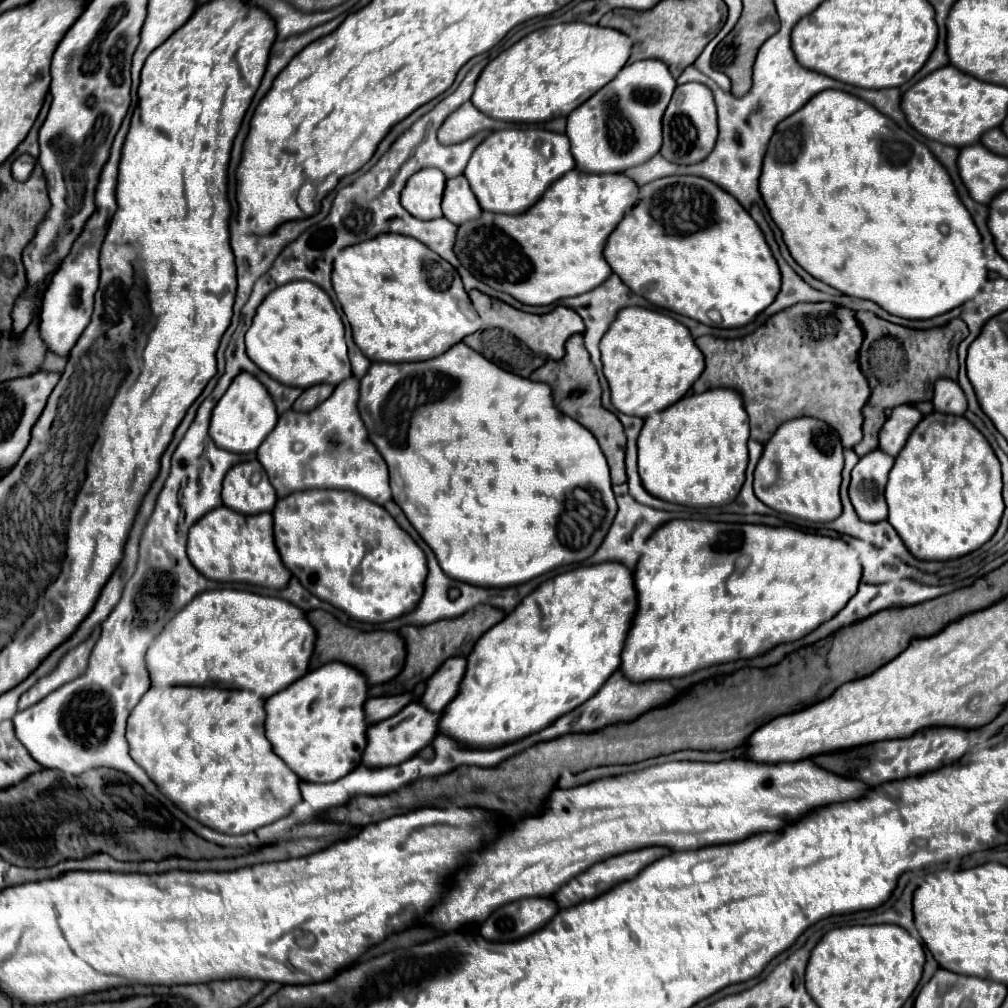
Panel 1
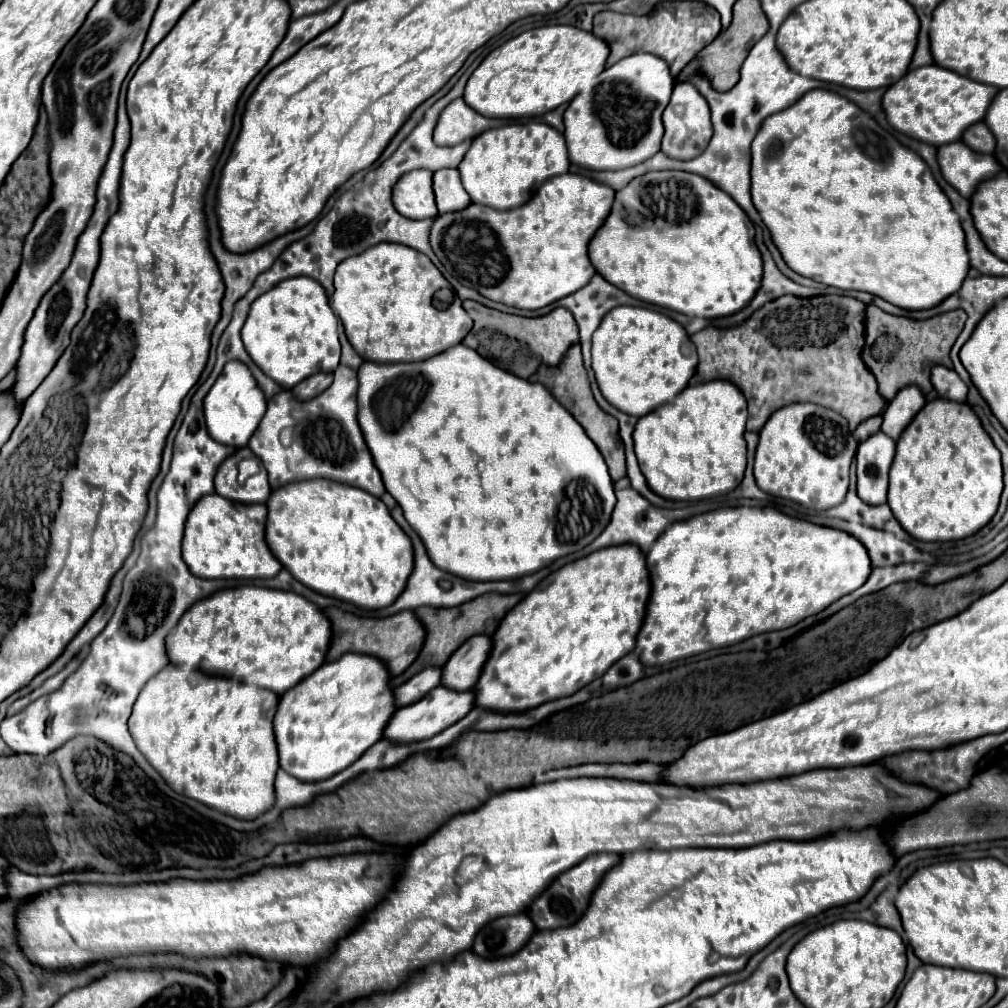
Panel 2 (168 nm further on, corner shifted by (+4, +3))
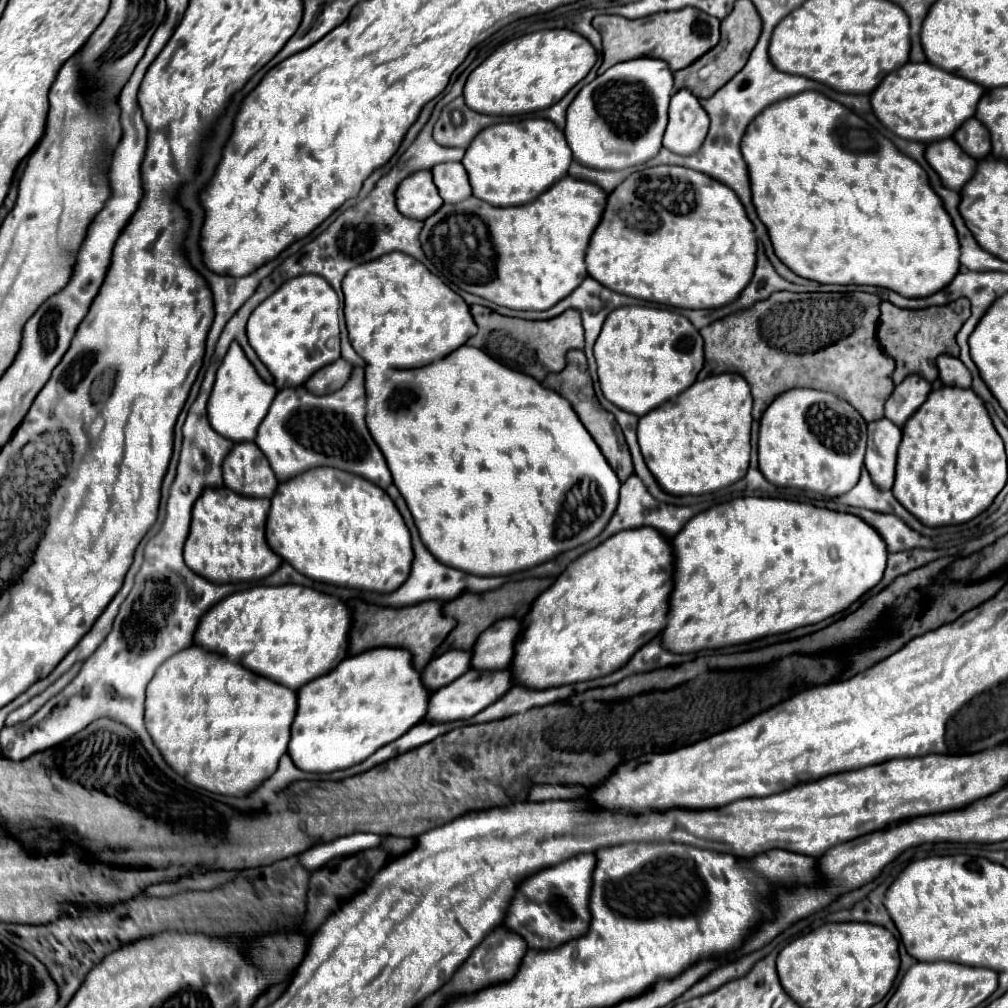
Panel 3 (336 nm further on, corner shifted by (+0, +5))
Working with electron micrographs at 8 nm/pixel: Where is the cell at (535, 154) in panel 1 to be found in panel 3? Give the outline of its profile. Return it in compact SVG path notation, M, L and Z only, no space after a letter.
M524 119L520 123L496 123L486 129L482 129L470 147L466 149L466 155L462 159L462 165L468 171L472 195L496 205L496 207L514 207L534 201L542 191L550 189L558 179L568 175L568 143L564 139L564 133L548 119Z

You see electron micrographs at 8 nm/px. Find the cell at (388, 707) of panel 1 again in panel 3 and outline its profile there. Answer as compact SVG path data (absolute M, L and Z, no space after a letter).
M452 649L452 651L446 651L444 655L432 659L430 665L422 673L426 687L436 691L436 689L452 683L454 679L458 679L460 675L464 675L470 669L470 659L472 659L472 653L462 651L462 649Z

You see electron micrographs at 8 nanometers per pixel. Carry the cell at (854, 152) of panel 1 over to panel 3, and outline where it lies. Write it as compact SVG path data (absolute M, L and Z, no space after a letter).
M806 91L798 93L794 97L788 97L784 101L772 103L766 107L762 113L754 117L754 121L748 125L744 137L742 137L742 157L748 167L748 177L750 177L750 189L752 189L752 203L756 207L756 213L760 221L766 225L772 247L776 257L792 269L796 275L804 279L812 279L818 283L836 283L836 285L874 285L874 287L884 287L892 289L904 297L928 297L940 289L944 289L950 279L958 273L960 267L960 247L958 247L958 237L952 225L950 215L942 207L942 201L938 195L930 189L928 175L926 171L908 155L900 153L890 139L886 139L882 133L874 131L864 119L860 119L856 113L846 109L844 105L828 99L826 95L818 91Z

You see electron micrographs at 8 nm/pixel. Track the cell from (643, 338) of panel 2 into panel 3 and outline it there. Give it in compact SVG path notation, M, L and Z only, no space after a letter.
M630 305L618 307L618 311L606 317L594 345L594 355L604 397L618 409L642 417L696 381L704 363L704 343L698 329L684 315L668 309Z

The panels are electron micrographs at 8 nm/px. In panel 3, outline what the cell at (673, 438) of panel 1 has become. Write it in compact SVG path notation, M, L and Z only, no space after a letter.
M738 373L696 381L678 397L640 417L638 443L658 485L672 495L704 495L742 479L750 463L752 395Z

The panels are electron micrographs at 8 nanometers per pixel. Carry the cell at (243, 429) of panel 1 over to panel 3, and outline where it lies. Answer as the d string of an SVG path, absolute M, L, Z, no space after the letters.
M234 341L216 373L216 383L208 399L208 421L214 427L214 431L218 431L226 439L232 439L234 443L254 441L258 425L266 417L266 411L276 391L278 389L274 385L268 385L260 379L256 369L246 359L242 347Z

